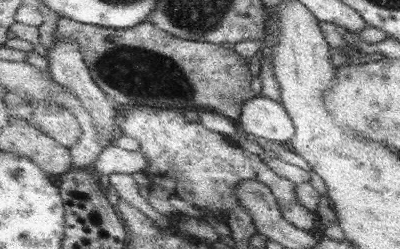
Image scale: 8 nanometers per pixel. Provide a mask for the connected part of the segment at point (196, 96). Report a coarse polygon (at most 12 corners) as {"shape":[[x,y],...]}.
{"shape":[[61,17],[113,102],[211,110],[258,95],[248,58],[150,21]]}

